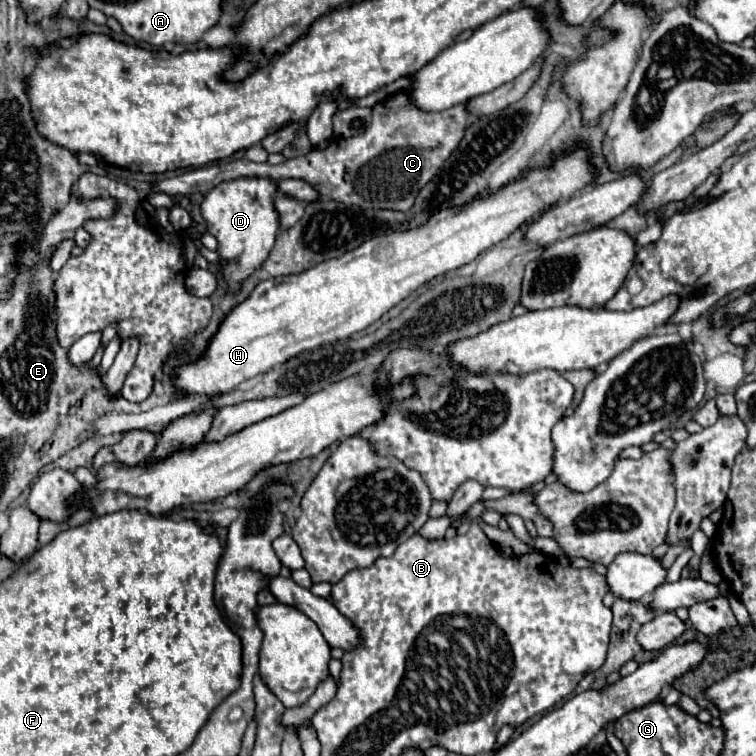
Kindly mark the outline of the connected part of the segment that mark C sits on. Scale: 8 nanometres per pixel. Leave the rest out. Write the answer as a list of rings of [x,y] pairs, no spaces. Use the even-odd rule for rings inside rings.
[[[398,91],[388,95],[384,101],[376,103],[372,109],[370,127],[356,137],[334,137],[324,149],[312,149],[302,157],[288,159],[282,165],[268,163],[250,163],[250,161],[222,161],[216,165],[200,167],[194,171],[186,171],[172,179],[158,181],[150,193],[166,193],[170,197],[176,195],[206,195],[222,181],[230,181],[236,177],[260,177],[268,175],[272,179],[304,179],[314,185],[322,197],[330,197],[334,201],[346,205],[358,205],[364,209],[396,209],[408,211],[414,205],[420,189],[436,175],[440,165],[456,151],[460,145],[468,121],[470,121],[468,103],[454,105],[452,109],[444,109],[440,113],[428,113],[414,105],[410,93]]]

